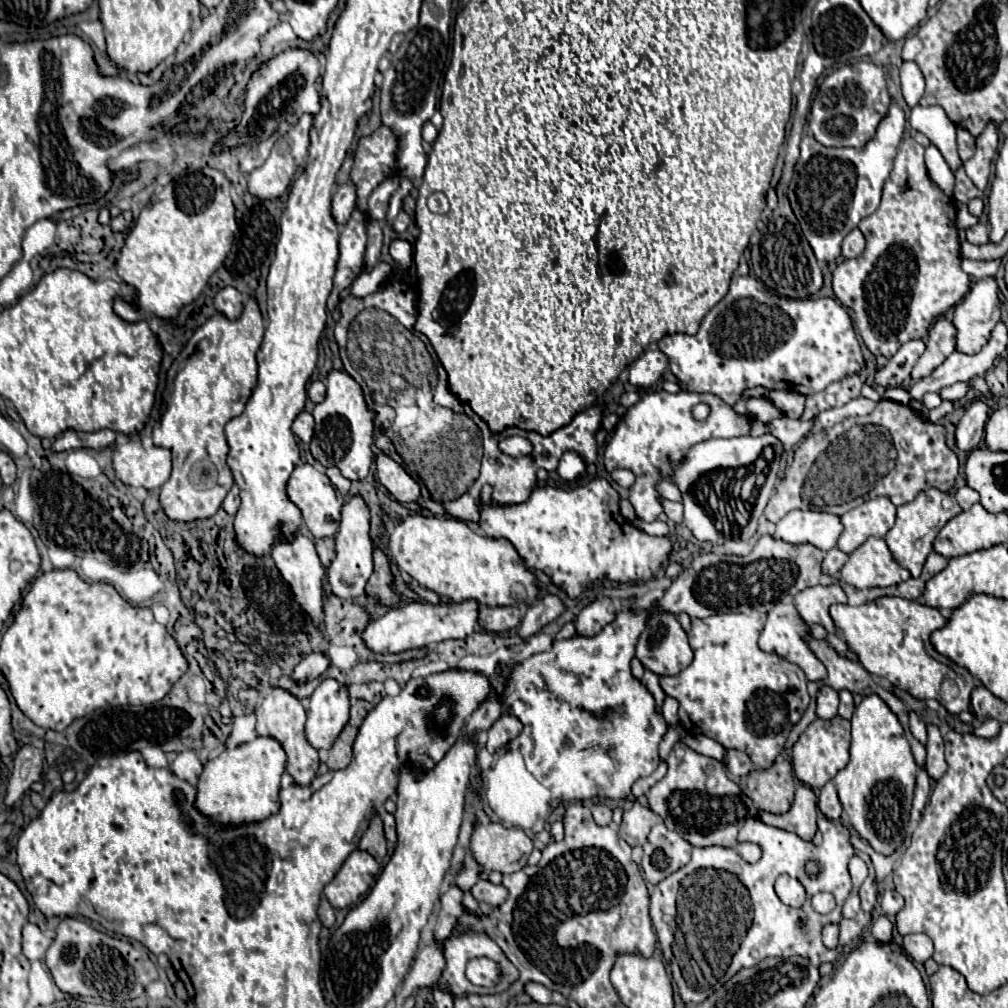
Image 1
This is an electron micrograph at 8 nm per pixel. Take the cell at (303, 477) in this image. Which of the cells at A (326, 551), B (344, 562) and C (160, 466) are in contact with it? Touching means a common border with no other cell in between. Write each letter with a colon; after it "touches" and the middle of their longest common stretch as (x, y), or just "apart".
A: touches (324, 537)
B: touches (339, 520)
C: apart

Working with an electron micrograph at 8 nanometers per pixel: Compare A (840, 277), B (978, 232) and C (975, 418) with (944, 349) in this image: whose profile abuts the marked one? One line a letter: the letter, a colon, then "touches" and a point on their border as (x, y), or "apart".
A: touches (932, 324)
B: apart
C: apart

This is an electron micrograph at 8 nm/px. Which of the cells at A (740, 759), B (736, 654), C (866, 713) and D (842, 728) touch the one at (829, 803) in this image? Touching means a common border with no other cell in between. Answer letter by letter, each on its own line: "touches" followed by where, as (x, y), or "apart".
A: apart
B: apart
C: touches (838, 797)
D: touches (824, 785)

